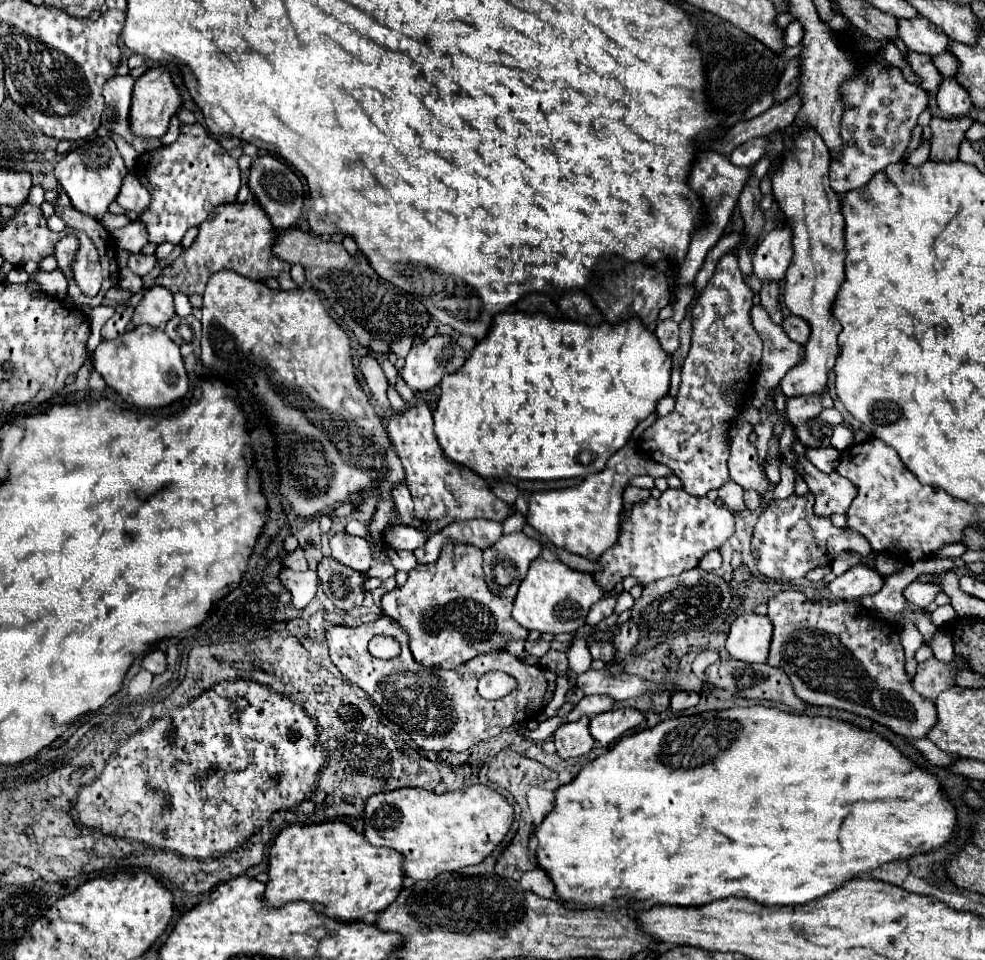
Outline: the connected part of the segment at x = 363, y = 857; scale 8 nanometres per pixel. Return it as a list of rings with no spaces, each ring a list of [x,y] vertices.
[[[324,821],[314,825],[290,825],[282,829],[270,847],[266,901],[272,907],[282,907],[290,901],[310,901],[316,911],[342,921],[362,921],[366,915],[384,911],[404,887],[404,857],[390,847],[374,847],[364,833],[342,821]]]

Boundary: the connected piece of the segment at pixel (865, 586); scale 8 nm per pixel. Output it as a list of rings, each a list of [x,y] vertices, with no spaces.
[[[856,565],[850,567],[846,573],[836,577],[832,583],[828,583],[828,591],[836,599],[844,601],[856,601],[868,595],[874,595],[882,589],[884,579],[868,565]]]

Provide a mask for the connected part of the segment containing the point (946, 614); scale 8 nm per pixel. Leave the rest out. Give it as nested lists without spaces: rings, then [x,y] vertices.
[[[948,603],[948,605],[940,605],[940,607],[932,613],[932,623],[934,623],[936,627],[942,627],[944,623],[952,621],[954,617],[956,617],[956,613],[954,613],[954,609],[952,609],[950,603]]]

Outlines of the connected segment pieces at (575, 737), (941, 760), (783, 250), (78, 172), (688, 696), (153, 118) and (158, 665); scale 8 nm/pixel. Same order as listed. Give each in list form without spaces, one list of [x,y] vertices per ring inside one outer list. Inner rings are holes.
[[[582,717],[580,721],[564,723],[562,727],[556,729],[552,739],[562,759],[586,755],[594,747],[594,737],[588,731],[588,721],[590,721],[588,717]]]
[[[912,739],[910,741],[932,765],[942,765],[942,767],[948,767],[952,763],[958,761],[958,757],[952,757],[948,753],[944,753],[942,749],[938,749],[930,739]]]
[[[778,227],[770,231],[754,253],[754,275],[760,281],[784,281],[786,271],[792,261],[792,245],[790,245],[790,229]]]
[[[98,135],[82,141],[56,163],[56,179],[68,193],[74,209],[94,219],[102,219],[102,215],[108,211],[108,205],[116,199],[126,173],[128,169],[122,163],[116,143],[110,137],[98,137]]]
[[[680,691],[680,693],[672,695],[670,707],[672,707],[672,711],[684,711],[688,707],[698,705],[698,701],[700,701],[700,693],[696,693],[696,691]]]
[[[152,67],[148,69],[140,79],[134,83],[134,95],[132,95],[132,133],[138,133],[138,137],[162,137],[168,131],[170,117],[182,107],[182,95],[178,87],[172,81],[168,67]]]
[[[160,649],[148,653],[148,655],[144,657],[144,661],[142,661],[142,667],[144,667],[146,671],[150,671],[152,675],[164,673],[166,667],[168,667],[168,665],[166,665],[166,653],[162,653]]]

